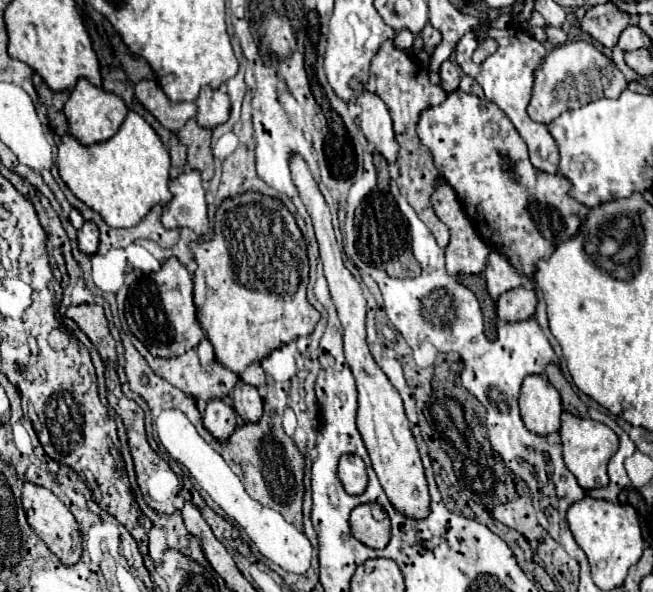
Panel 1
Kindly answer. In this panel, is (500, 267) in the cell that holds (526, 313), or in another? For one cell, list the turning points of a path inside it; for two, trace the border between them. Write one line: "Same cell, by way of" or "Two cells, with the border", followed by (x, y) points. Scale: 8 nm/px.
Two cells, with the border (495, 302), (502, 293), (506, 293), (510, 289), (523, 287), (524, 289), (535, 290)

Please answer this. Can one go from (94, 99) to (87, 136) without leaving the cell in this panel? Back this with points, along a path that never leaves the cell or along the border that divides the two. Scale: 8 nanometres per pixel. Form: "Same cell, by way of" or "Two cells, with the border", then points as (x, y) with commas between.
Same cell, by way of (89, 118)

